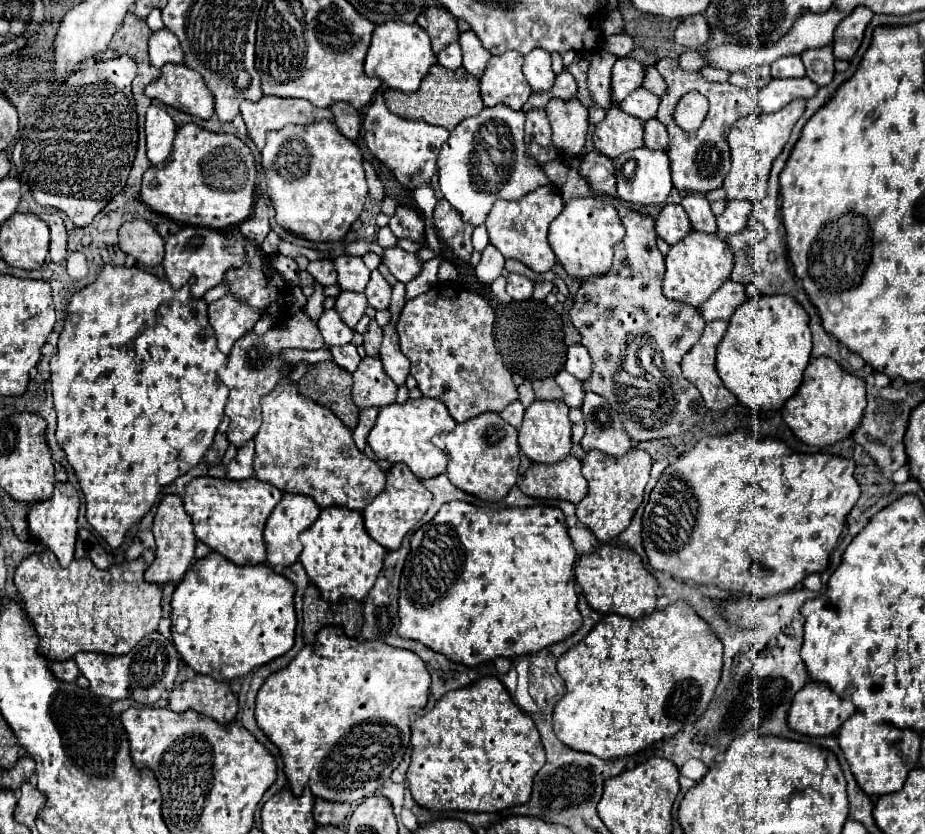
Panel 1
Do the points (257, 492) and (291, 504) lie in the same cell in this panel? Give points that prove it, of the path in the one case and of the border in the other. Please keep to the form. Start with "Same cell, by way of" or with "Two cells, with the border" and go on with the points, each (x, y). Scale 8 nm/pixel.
Two cells, with the border (267, 562), (266, 542), (263, 536), (266, 521), (274, 507), (282, 500), (283, 493)

